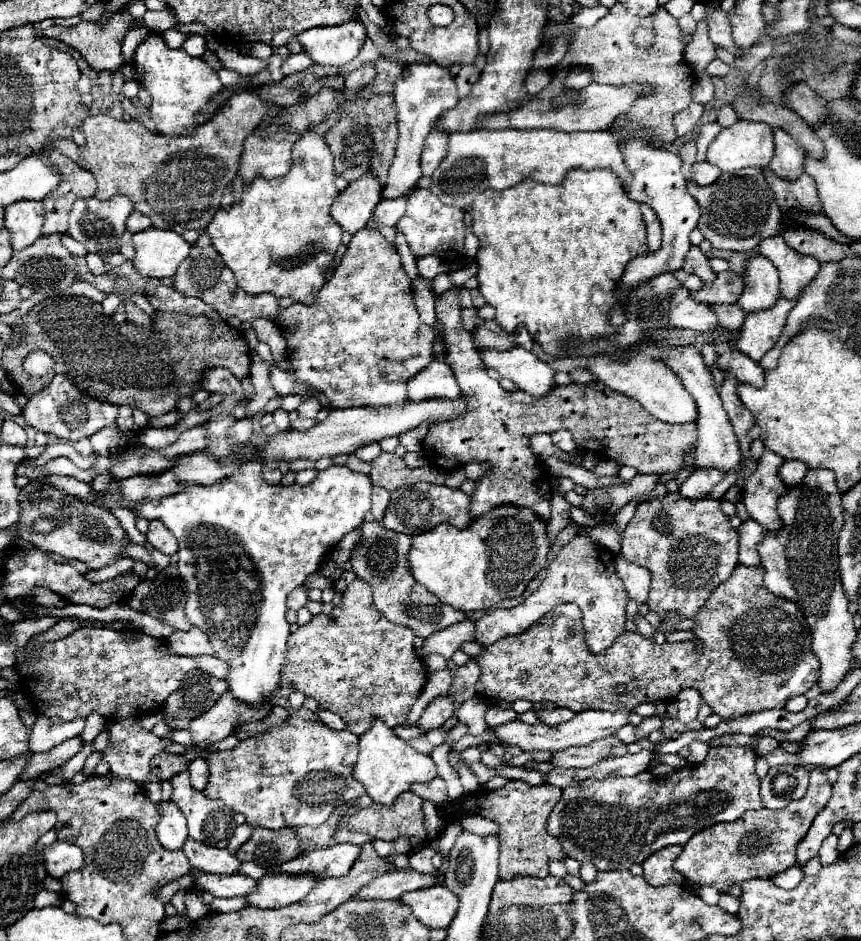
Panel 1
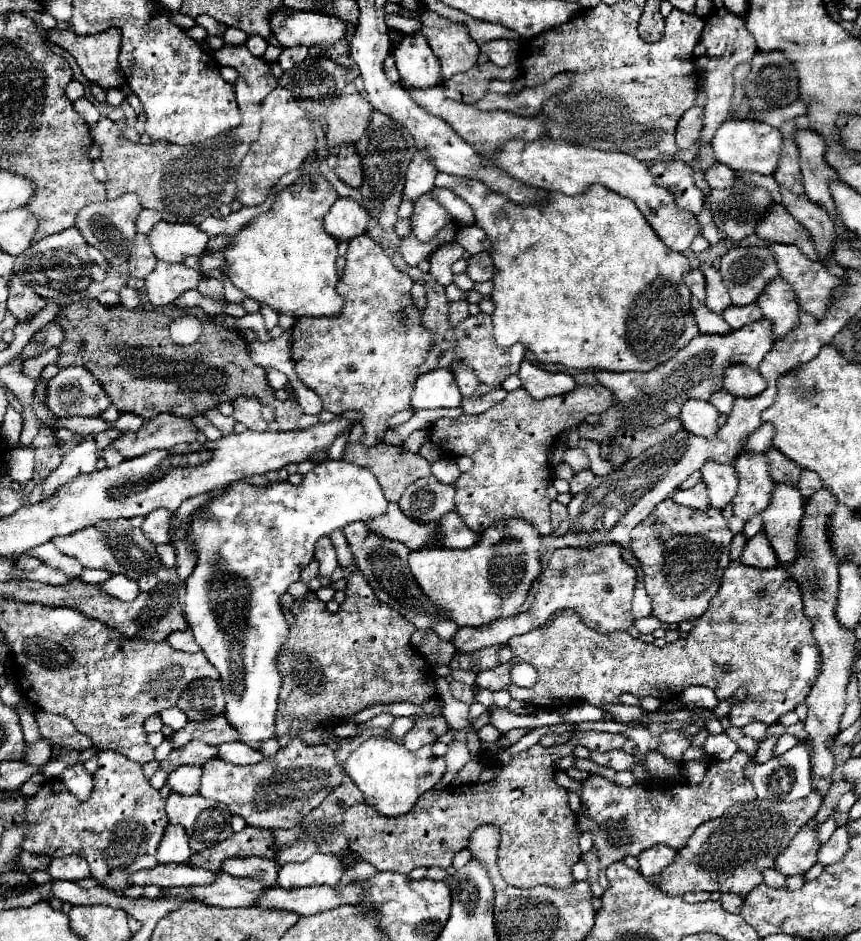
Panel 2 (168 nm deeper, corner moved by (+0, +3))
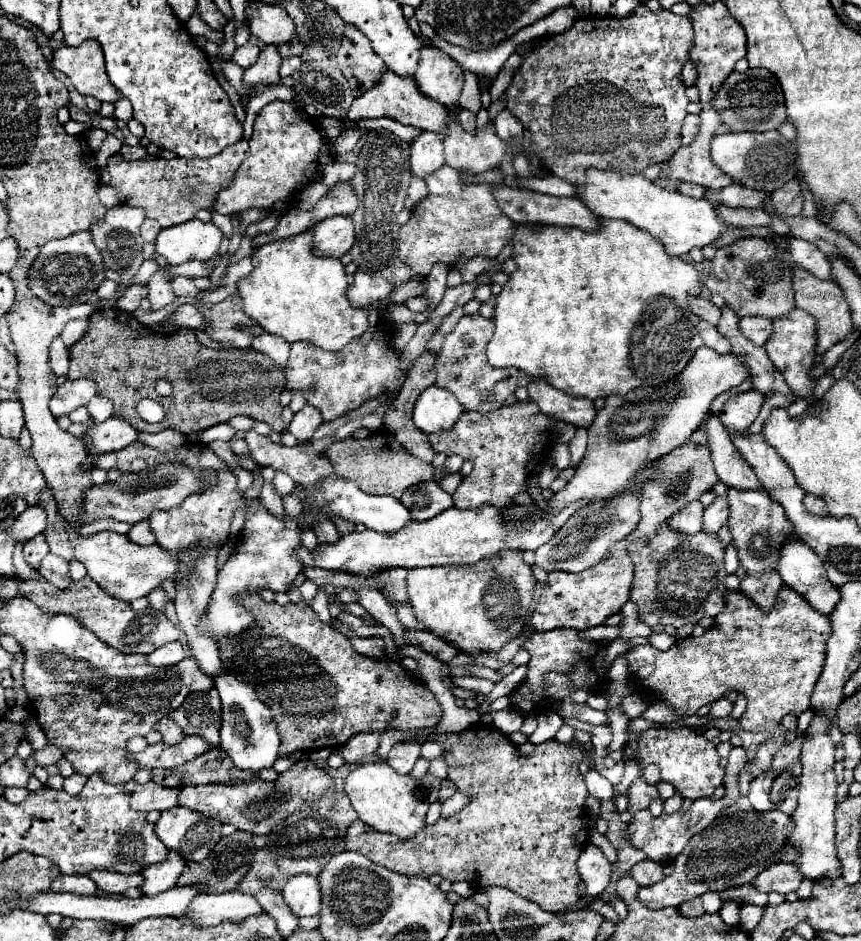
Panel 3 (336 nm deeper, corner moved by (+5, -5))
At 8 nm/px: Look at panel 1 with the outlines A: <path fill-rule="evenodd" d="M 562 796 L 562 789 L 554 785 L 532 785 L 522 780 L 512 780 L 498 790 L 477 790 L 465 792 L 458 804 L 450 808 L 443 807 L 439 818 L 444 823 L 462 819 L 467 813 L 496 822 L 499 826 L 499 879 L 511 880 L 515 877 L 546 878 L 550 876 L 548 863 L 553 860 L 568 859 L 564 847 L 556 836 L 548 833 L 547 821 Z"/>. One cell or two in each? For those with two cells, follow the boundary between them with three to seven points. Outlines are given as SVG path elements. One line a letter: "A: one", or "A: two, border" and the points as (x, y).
A: one

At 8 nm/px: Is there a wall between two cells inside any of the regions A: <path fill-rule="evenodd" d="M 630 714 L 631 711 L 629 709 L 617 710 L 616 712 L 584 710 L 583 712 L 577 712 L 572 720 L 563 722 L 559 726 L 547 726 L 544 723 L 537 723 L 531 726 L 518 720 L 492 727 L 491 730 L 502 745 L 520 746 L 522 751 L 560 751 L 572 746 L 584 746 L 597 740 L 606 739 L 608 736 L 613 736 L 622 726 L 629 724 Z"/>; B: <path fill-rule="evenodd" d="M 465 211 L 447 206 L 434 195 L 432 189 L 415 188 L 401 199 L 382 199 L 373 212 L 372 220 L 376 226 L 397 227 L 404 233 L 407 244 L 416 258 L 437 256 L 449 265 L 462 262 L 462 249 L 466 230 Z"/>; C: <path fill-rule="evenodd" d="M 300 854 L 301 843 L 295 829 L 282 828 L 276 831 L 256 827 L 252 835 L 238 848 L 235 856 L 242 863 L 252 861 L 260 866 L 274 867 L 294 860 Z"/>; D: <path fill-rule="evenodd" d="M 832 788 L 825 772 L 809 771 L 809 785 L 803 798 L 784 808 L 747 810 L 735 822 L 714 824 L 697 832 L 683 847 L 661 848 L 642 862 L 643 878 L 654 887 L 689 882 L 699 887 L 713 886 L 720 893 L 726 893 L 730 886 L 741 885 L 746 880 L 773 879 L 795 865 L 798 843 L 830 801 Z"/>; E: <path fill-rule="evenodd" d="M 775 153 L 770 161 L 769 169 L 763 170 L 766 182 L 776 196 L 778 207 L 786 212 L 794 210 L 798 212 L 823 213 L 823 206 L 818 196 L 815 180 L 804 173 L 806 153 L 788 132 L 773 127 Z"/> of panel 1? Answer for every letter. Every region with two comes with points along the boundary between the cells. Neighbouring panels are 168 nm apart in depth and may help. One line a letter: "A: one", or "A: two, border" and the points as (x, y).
A: one
B: two, border (409, 193), (406, 197), (405, 211), (396, 222), (397, 226)
C: one
D: two, border (683, 847), (673, 860), (672, 865), (681, 873), (686, 881)
E: two, border (768, 169), (781, 178), (789, 180), (793, 180), (803, 173)

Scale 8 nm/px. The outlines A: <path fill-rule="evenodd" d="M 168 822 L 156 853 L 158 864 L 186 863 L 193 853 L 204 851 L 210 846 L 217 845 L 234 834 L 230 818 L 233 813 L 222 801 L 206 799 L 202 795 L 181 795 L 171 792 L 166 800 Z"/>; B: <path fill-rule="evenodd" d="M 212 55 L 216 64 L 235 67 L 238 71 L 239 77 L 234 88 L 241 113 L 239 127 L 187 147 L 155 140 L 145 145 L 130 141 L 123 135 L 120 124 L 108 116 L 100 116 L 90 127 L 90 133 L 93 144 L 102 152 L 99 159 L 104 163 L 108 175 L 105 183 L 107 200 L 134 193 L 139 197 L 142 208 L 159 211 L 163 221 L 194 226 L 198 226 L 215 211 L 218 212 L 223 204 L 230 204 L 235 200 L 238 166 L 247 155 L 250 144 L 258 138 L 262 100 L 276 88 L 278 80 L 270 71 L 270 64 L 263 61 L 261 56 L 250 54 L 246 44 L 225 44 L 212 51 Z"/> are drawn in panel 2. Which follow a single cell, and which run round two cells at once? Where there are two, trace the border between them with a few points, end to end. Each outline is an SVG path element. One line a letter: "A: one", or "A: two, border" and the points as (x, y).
A: two, border (169, 823), (177, 823), (182, 826), (193, 852)
B: one

